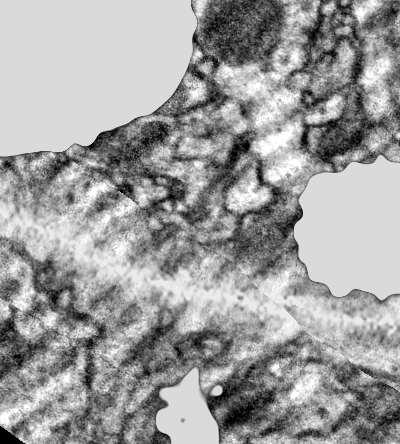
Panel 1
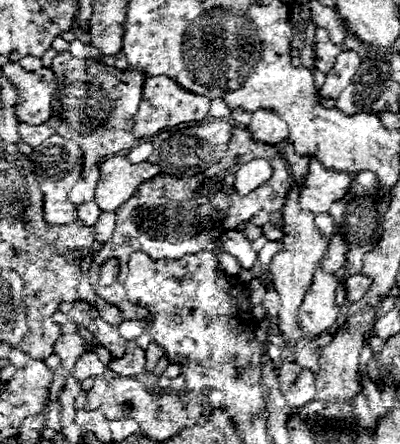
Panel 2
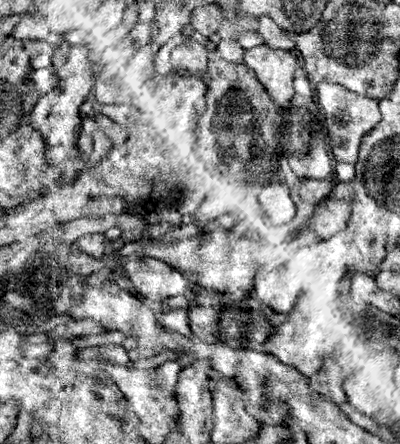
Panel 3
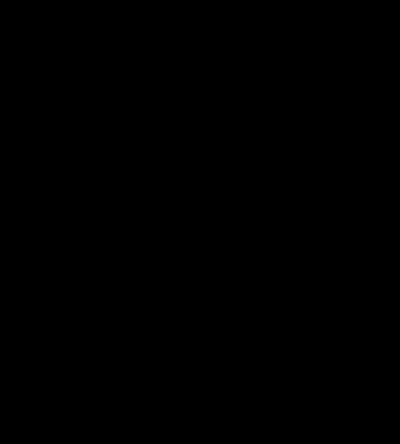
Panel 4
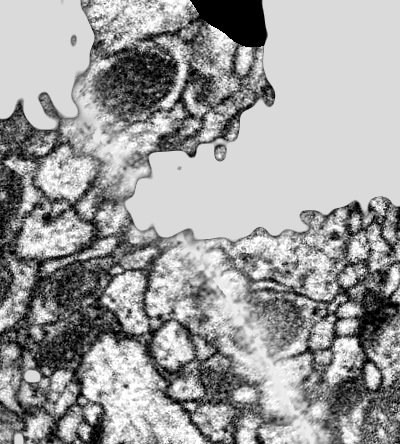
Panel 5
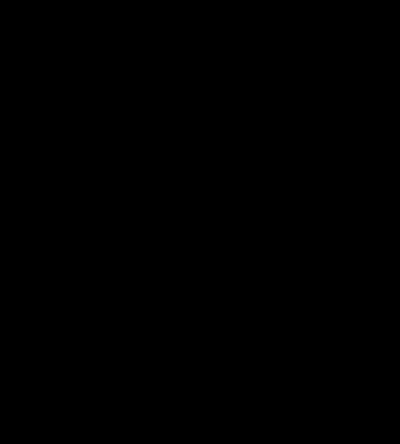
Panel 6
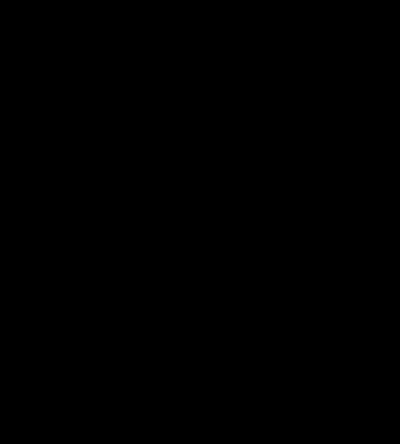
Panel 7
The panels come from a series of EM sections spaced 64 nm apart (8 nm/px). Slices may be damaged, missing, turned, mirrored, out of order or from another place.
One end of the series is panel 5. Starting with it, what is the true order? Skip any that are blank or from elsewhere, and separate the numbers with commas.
5, 1, 2, 3

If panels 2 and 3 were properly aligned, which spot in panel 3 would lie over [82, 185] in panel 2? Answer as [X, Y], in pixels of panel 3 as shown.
[272, 31]

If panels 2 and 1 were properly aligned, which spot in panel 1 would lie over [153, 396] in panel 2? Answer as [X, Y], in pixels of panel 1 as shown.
[39, 293]

